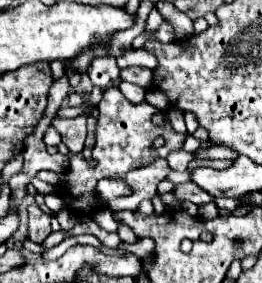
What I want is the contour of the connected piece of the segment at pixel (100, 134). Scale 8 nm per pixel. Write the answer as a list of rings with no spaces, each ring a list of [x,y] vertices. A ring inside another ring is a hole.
[[[118,87],[104,91],[104,97],[98,105],[98,127],[96,127],[96,147],[94,147],[96,163],[98,163],[98,169],[104,173],[104,177],[116,177],[116,175],[128,173],[130,169],[146,167],[156,159],[166,159],[170,151],[182,149],[186,141],[186,133],[176,133],[168,121],[164,125],[154,125],[150,115],[156,115],[156,113],[160,111],[146,101],[138,105],[130,103],[126,97],[120,95]],[[126,107],[130,107],[130,111],[126,111]],[[156,137],[164,139],[164,145],[160,149],[150,147]]]

